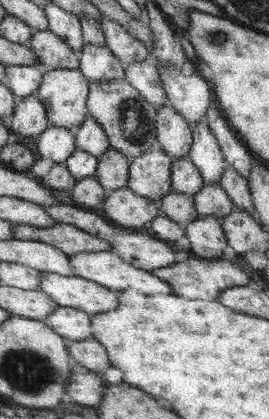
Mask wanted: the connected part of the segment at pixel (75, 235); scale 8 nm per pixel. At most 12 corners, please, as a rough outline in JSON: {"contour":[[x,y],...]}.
{"contour":[[18,224],[16,236],[53,244],[66,255],[111,250],[73,224]]}

